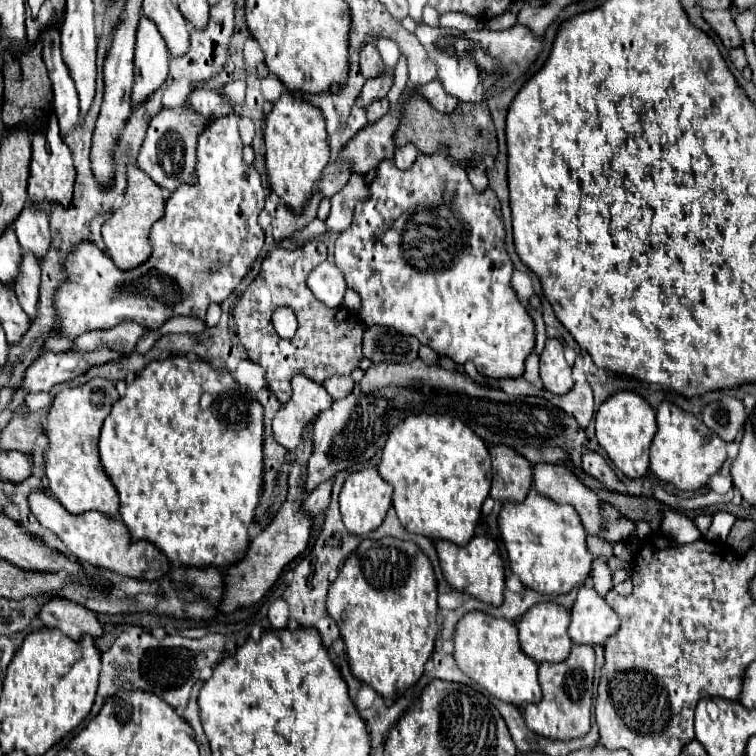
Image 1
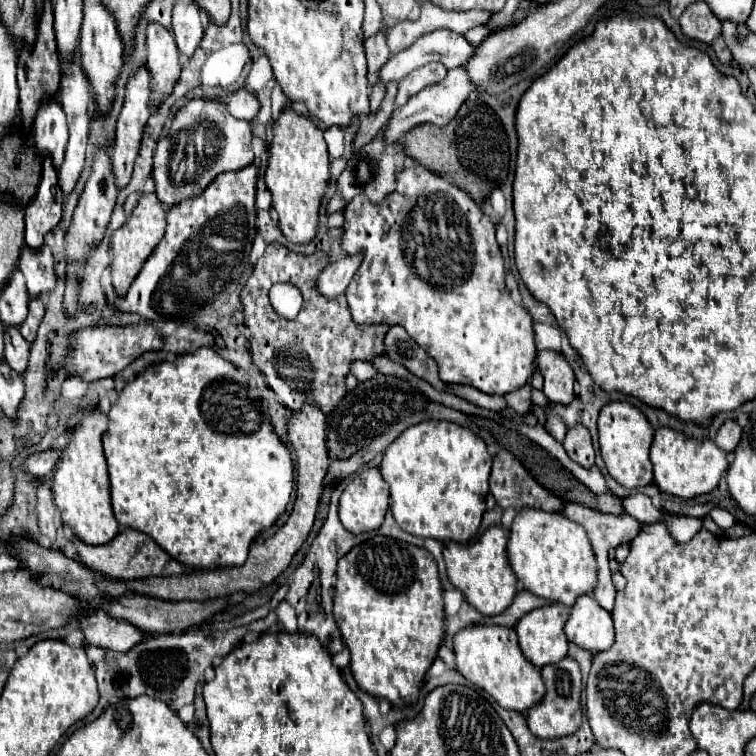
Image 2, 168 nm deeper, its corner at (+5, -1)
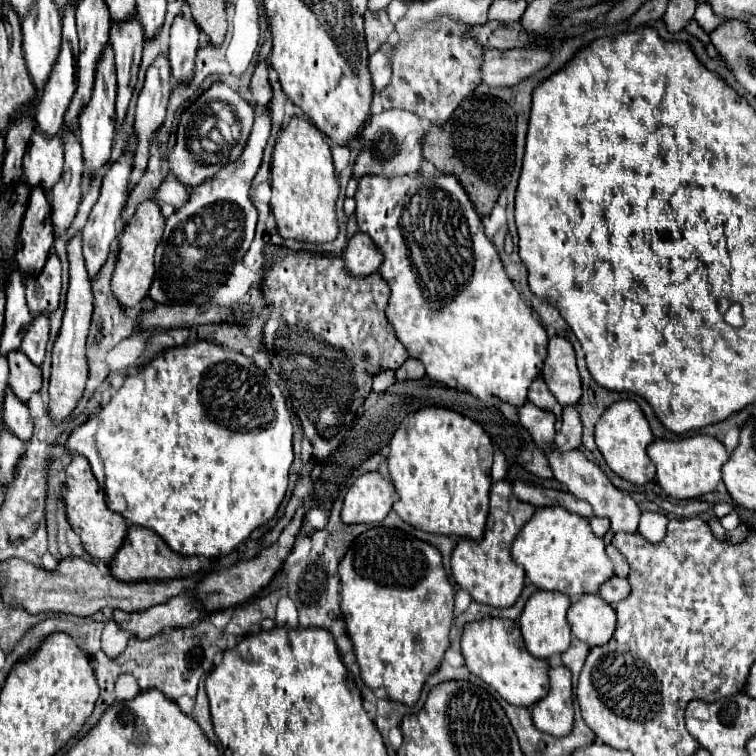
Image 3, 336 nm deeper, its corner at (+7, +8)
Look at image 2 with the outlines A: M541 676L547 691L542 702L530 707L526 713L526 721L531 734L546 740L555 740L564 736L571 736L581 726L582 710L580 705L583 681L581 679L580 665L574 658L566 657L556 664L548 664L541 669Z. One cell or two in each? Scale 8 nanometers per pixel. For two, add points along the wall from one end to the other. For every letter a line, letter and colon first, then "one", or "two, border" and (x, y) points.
A: one

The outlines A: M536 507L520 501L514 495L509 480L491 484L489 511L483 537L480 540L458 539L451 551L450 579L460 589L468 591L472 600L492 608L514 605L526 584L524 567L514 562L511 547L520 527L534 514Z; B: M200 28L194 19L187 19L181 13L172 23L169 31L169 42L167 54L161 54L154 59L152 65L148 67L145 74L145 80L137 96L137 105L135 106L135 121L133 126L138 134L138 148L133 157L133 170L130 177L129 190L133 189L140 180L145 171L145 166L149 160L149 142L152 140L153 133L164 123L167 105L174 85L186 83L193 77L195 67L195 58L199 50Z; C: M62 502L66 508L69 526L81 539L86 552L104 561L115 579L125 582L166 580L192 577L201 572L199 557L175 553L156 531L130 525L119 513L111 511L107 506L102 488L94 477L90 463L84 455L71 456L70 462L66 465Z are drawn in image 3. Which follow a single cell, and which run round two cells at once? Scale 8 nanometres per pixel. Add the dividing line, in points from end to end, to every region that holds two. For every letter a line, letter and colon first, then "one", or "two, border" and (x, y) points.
A: one
B: two, border (167, 54), (171, 78), (174, 84)
C: two, border (129, 524), (123, 540), (108, 564)

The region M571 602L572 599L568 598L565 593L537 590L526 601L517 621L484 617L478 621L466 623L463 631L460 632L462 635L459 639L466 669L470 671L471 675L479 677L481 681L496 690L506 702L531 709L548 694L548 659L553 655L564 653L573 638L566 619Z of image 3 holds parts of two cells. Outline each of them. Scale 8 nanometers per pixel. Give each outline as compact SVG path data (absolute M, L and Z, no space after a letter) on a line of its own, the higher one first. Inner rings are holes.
M537 590L526 601L522 614L517 620L522 633L525 649L536 659L548 660L553 655L564 653L570 646L571 629L566 619L572 599L565 593L556 591Z
M484 617L466 623L460 633L459 641L466 669L496 690L506 702L531 709L548 694L549 662L536 659L528 653L517 621Z

